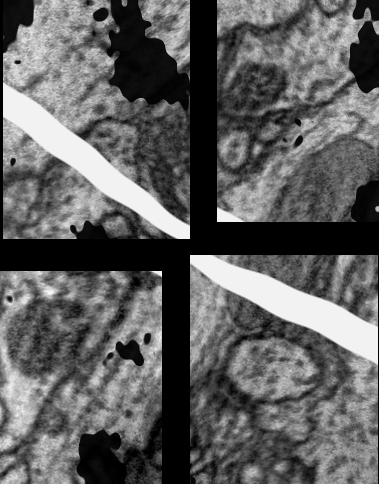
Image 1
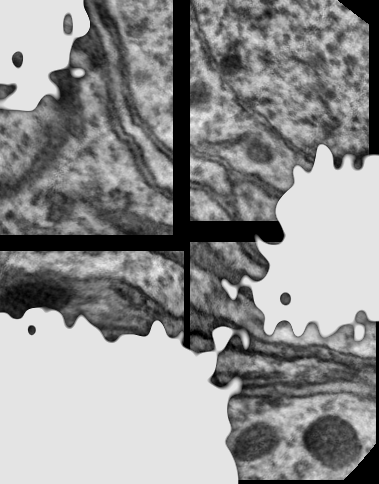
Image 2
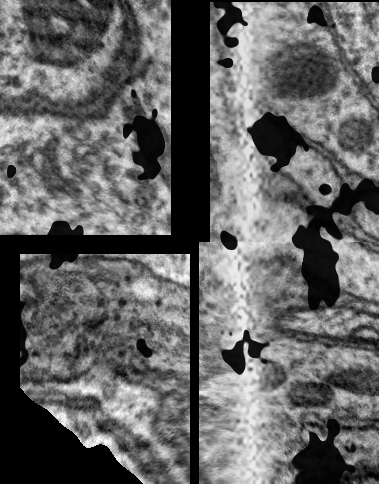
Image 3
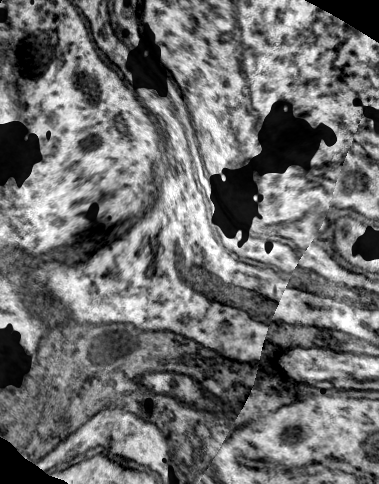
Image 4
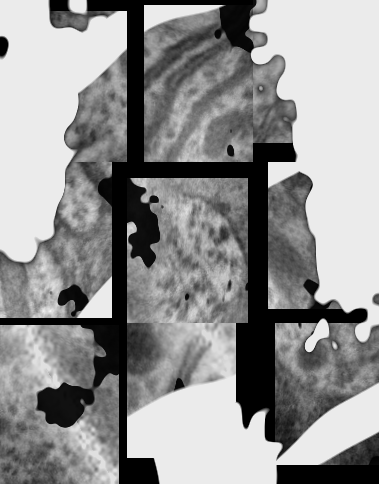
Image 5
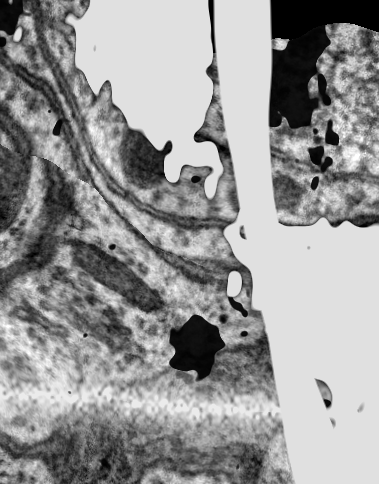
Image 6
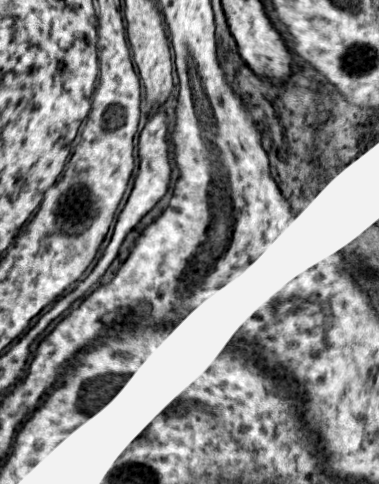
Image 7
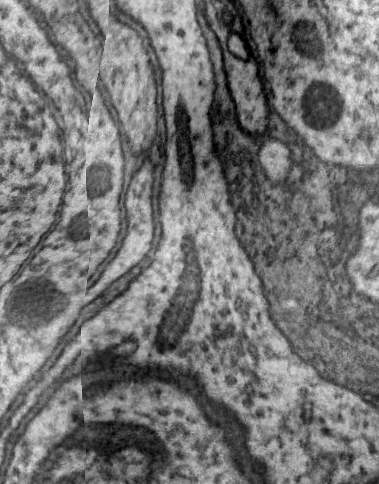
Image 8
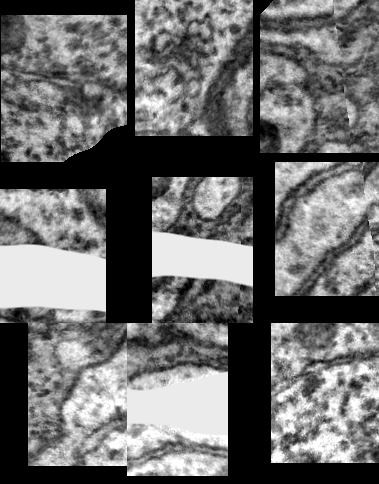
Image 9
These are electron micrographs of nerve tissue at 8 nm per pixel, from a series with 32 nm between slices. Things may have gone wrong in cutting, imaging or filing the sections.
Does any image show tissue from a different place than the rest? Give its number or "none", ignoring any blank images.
1

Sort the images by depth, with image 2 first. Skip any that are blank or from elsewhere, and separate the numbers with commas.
2, 4, 5, 7, 8, 6, 3, 9

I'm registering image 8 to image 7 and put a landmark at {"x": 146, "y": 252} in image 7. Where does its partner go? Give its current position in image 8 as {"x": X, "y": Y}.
{"x": 136, "y": 294}

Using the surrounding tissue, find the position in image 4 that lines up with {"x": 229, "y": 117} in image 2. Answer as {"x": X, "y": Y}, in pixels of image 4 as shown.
{"x": 288, "y": 195}

